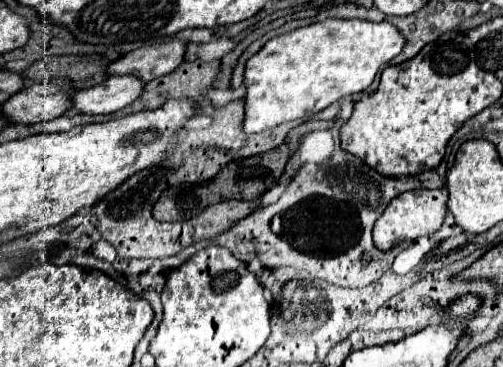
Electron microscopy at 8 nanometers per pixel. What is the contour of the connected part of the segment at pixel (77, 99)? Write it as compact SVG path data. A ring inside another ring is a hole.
M133 75L107 77L103 83L73 93L73 111L83 115L115 113L131 105L143 91L145 83Z

